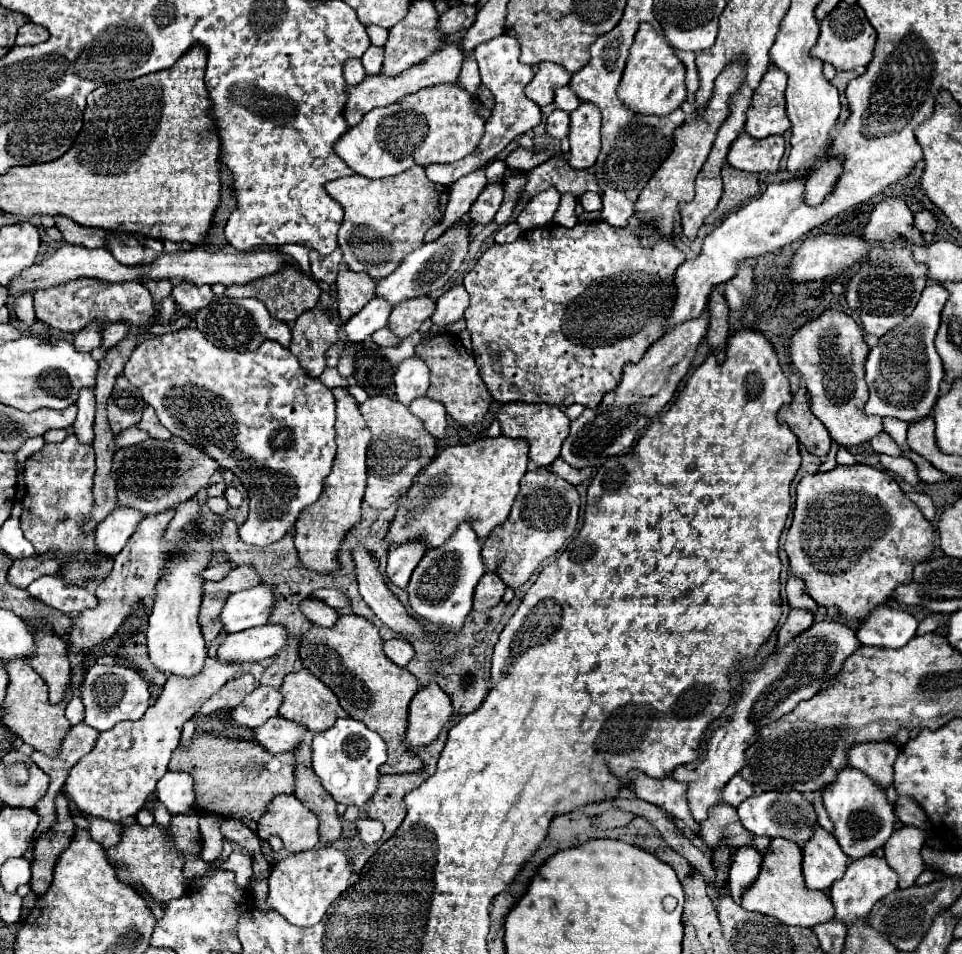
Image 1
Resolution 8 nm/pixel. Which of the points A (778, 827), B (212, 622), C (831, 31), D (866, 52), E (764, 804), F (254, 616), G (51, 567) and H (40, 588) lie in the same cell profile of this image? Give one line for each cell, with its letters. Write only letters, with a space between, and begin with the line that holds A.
A E
B
C D
F
G
H

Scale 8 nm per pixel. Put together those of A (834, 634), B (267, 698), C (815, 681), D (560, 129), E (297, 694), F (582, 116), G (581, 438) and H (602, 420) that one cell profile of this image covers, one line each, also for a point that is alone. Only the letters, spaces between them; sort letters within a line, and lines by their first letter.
A C
B
D
E
F
G H

